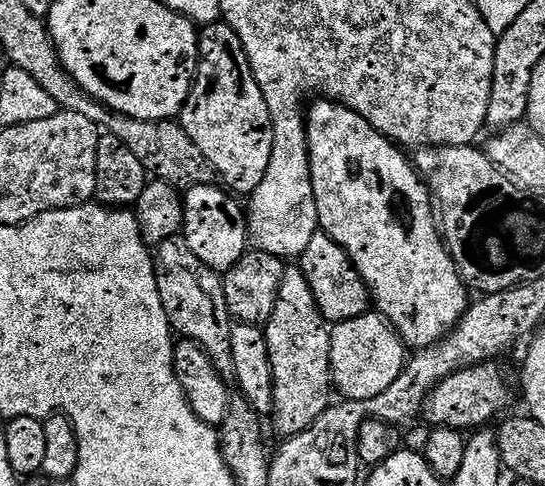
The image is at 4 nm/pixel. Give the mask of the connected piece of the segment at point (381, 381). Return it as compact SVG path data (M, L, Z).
M341 323L336 326L337 329L334 331L333 335L328 338L327 350L328 359L331 366L332 380L335 385L342 389L343 392L349 393L345 395L361 395L364 394L366 398L380 398L382 394L388 394L390 392L393 384L401 377L401 372L407 369L407 361L405 365L405 352L407 352L407 346L400 337L397 336L396 332L392 328L384 327L373 338L369 341L369 358L365 361L365 353L363 350L359 349L356 351L353 344L356 343L357 337L353 334L353 329L346 323Z

